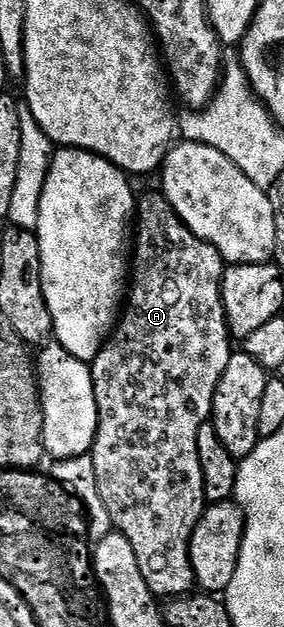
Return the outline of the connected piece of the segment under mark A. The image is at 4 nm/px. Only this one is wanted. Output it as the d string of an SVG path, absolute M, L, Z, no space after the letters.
M150 190L139 195L136 200L136 232L138 237L132 240L132 279L128 284L128 295L120 312L120 319L113 329L112 338L103 343L100 354L90 364L92 382L96 390L96 406L98 407L98 429L94 439L94 447L90 449L92 466L95 472L93 487L99 496L105 512L105 519L112 525L113 531L119 532L132 546L132 554L136 554L136 566L140 566L140 574L144 574L144 582L148 582L148 590L155 598L173 598L193 593L196 588L194 571L190 562L190 539L194 527L200 522L202 513L208 507L206 483L202 473L202 463L198 453L198 435L200 426L211 419L214 410L216 386L224 374L224 366L228 366L228 358L232 351L230 327L226 325L226 311L222 305L222 273L224 261L222 255L208 242L196 238L188 226L172 210L165 196Z

